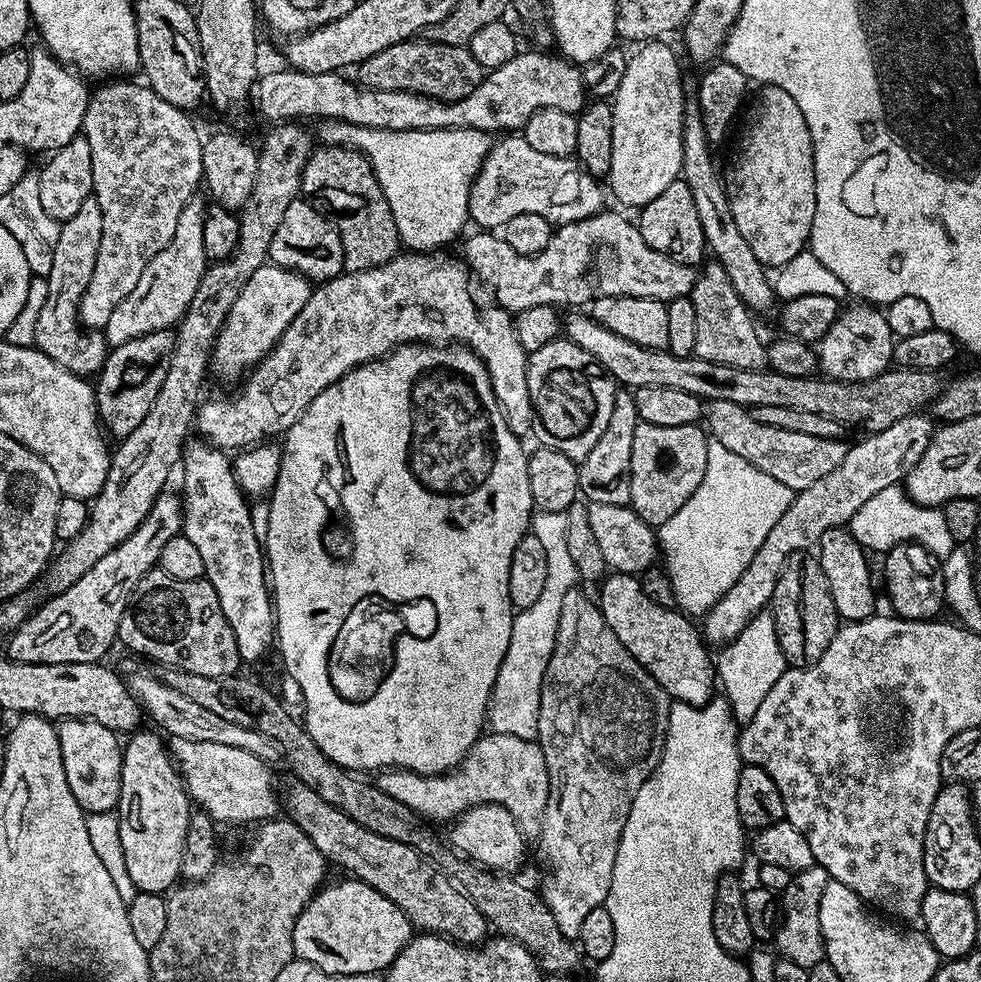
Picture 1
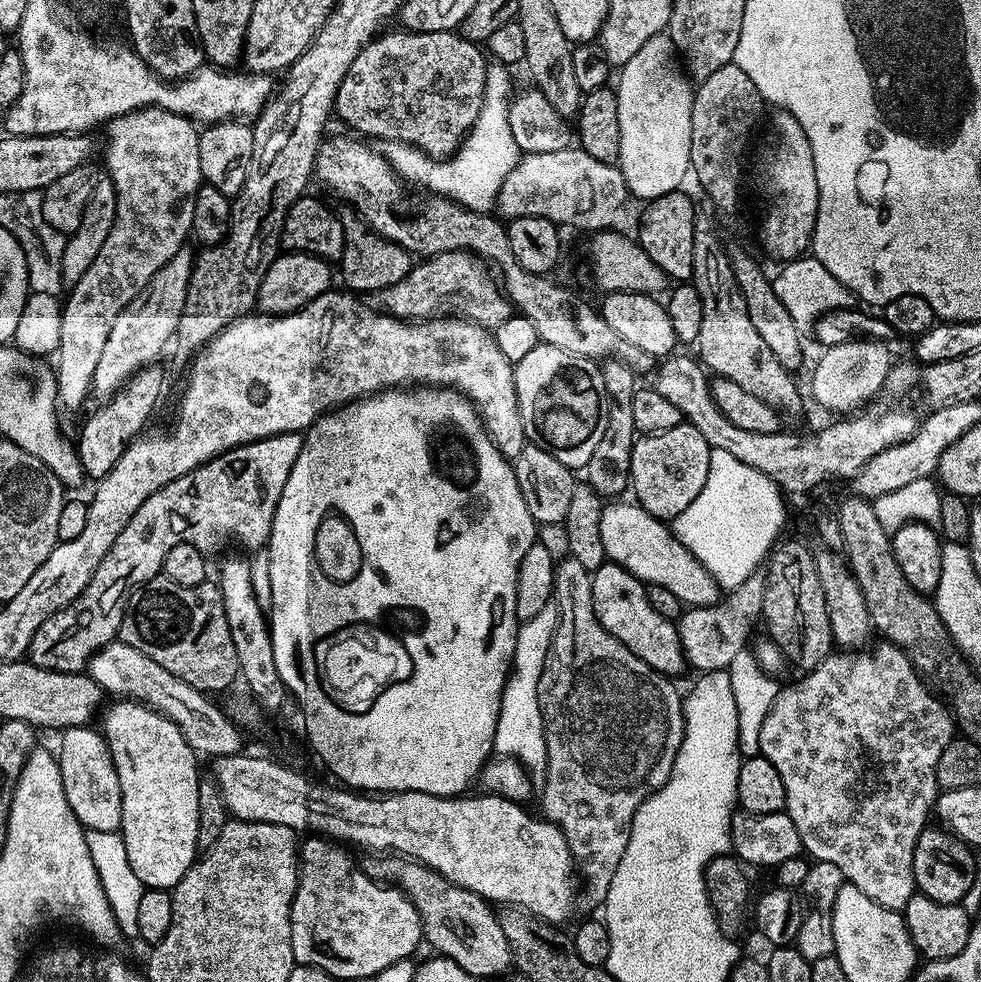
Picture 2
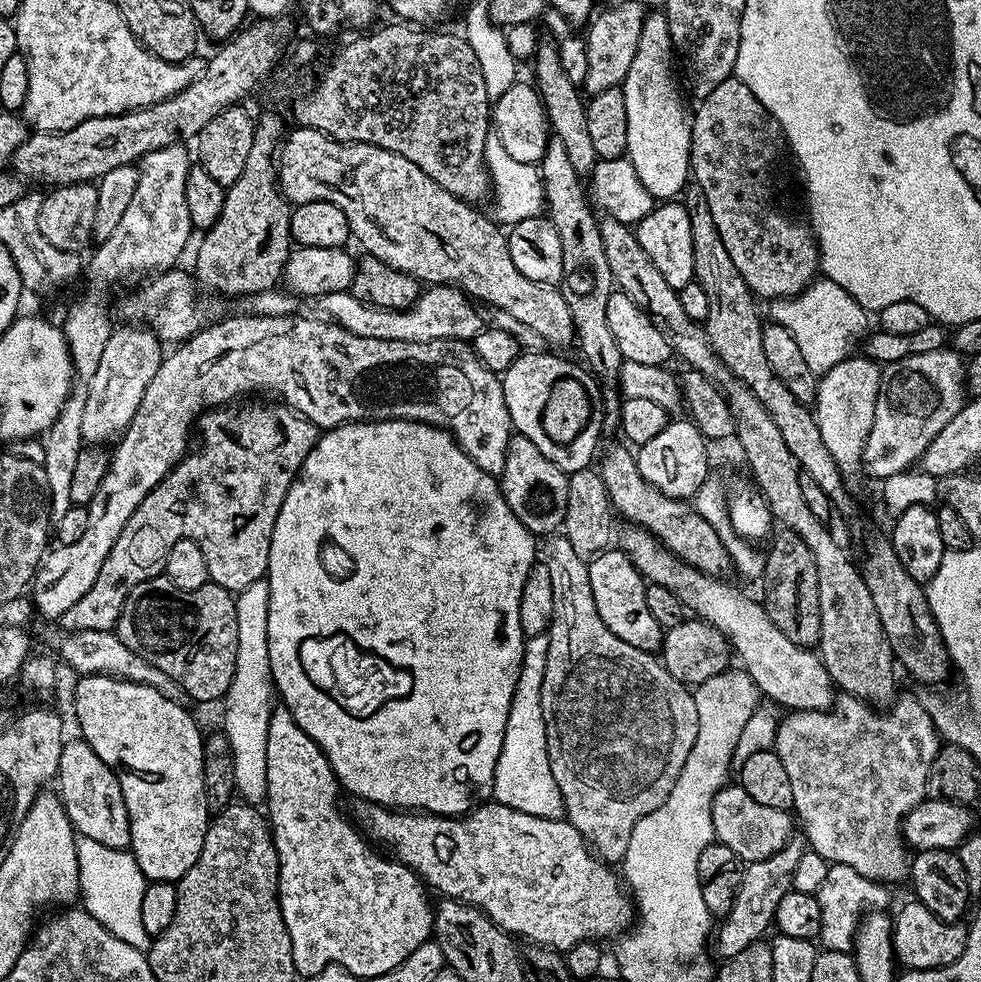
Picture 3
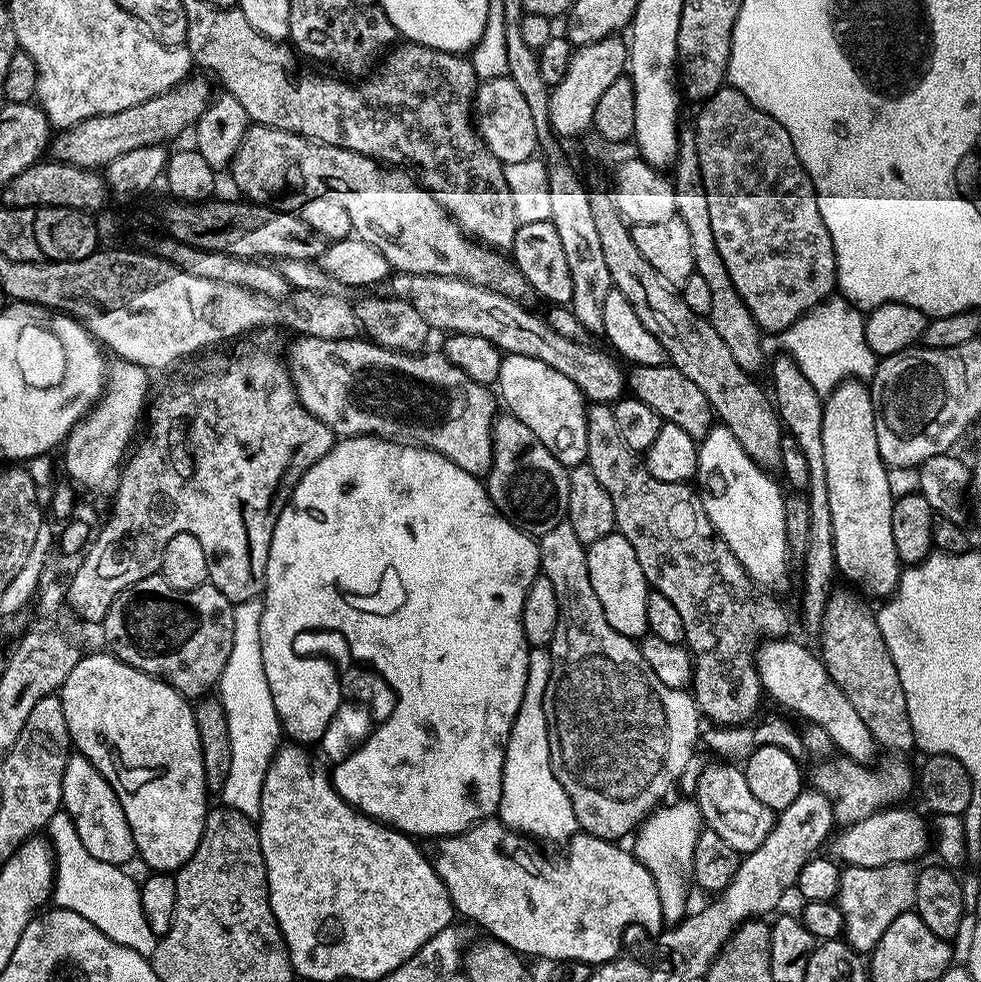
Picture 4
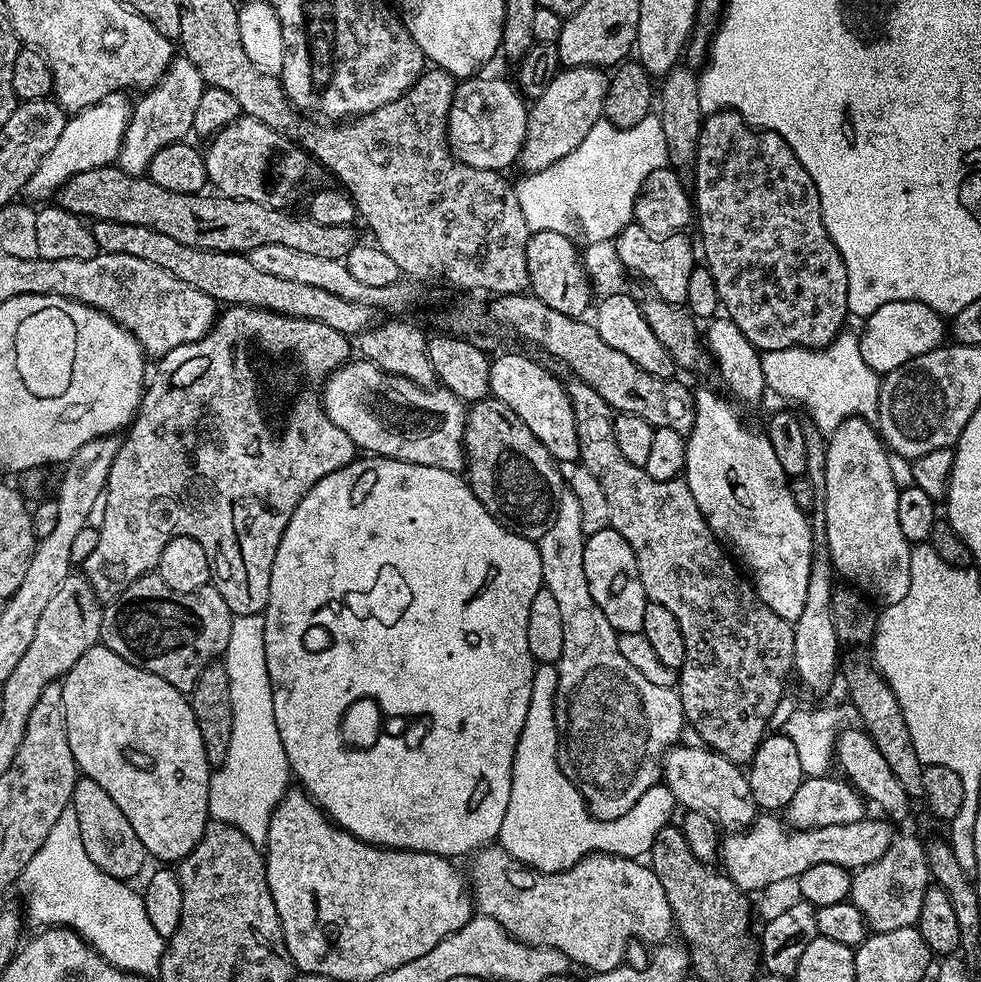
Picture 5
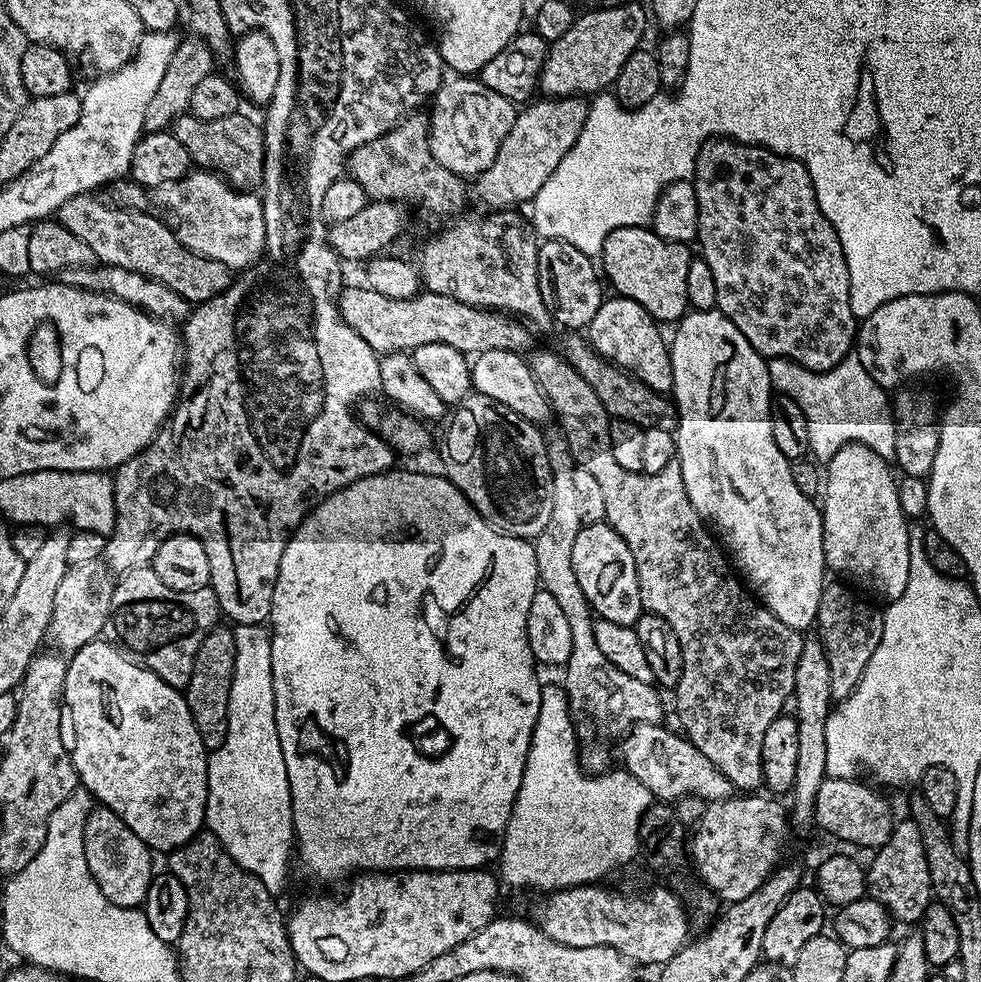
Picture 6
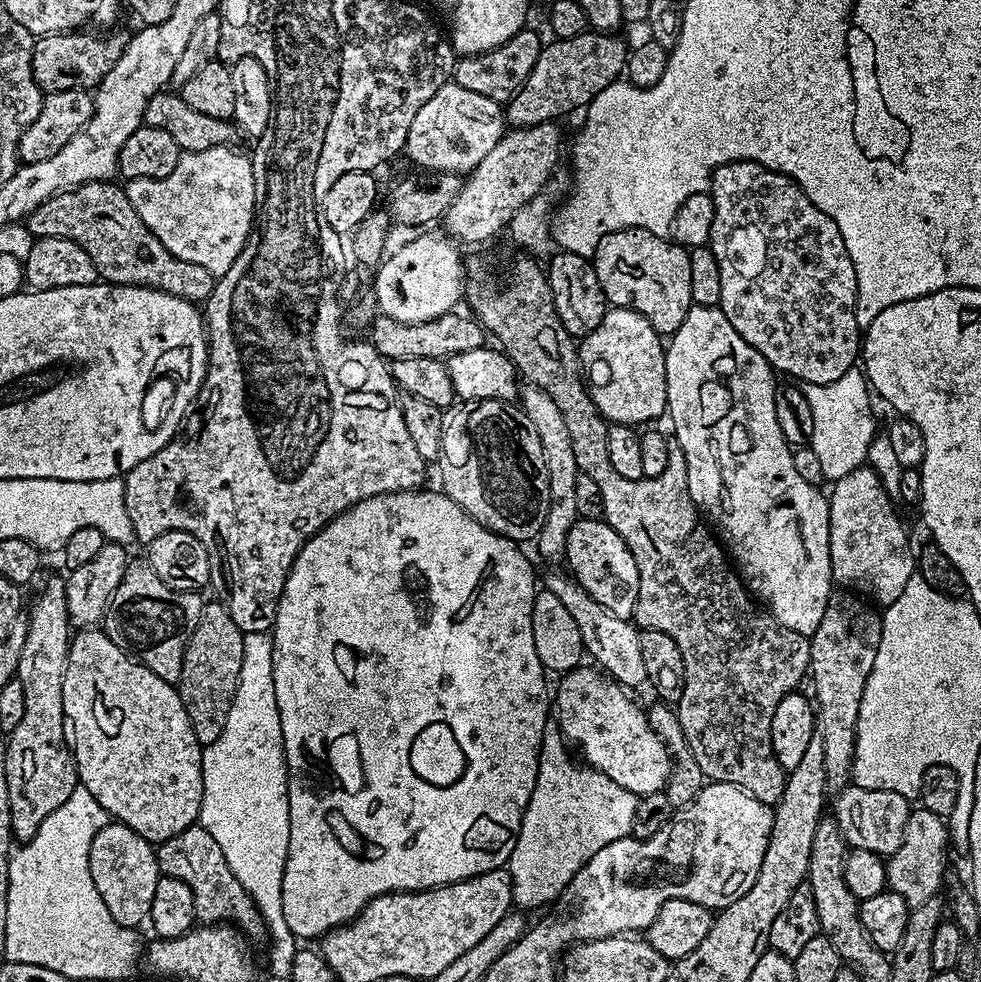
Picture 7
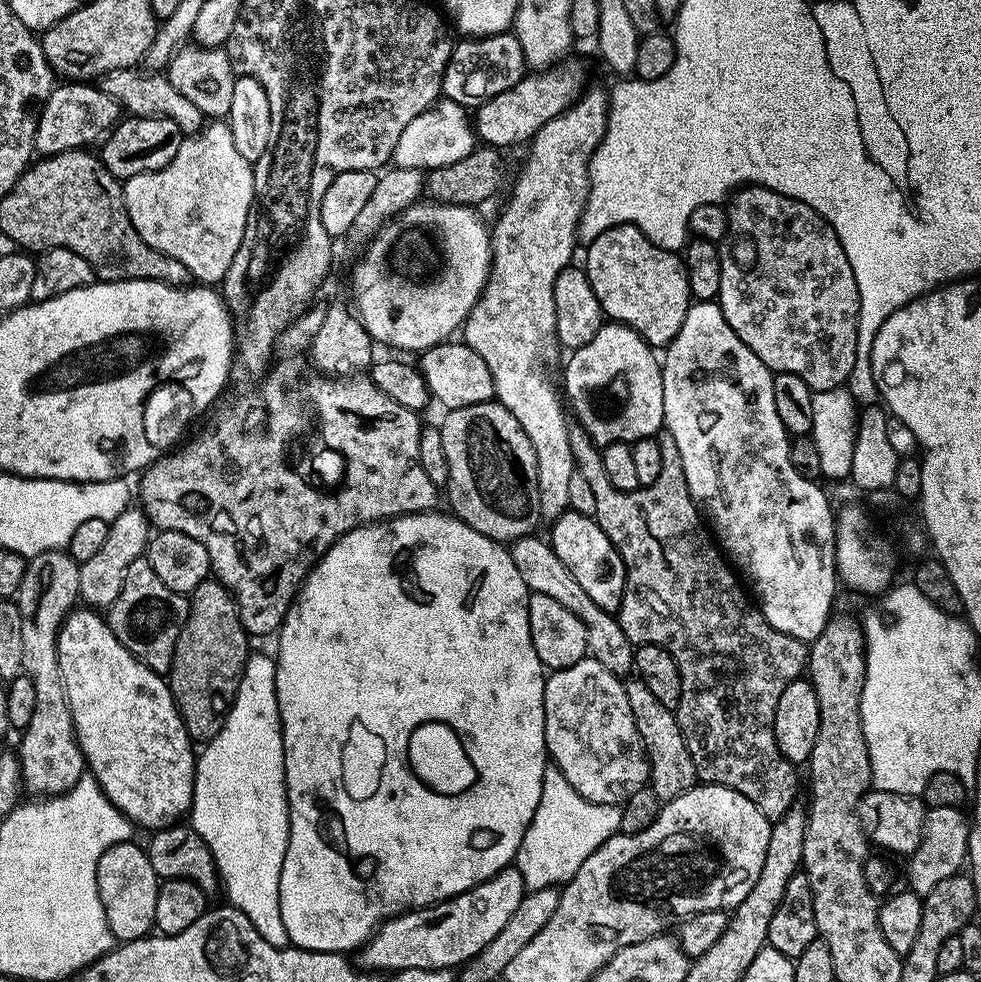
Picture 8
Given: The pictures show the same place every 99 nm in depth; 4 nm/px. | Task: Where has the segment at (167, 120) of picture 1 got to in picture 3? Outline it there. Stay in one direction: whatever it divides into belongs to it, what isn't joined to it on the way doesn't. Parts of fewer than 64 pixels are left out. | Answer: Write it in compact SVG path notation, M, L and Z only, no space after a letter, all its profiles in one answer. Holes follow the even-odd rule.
M183 143L162 146L160 150L147 152L139 159L138 190L134 190L134 199L130 201L130 206L126 206L126 211L118 221L118 227L110 233L110 238L99 241L95 245L96 253L86 260L88 293L81 300L73 302L68 317L62 323L76 381L58 418L42 436L42 463L46 470L52 506L50 520L53 525L65 516L66 510L74 507L70 498L70 485L78 454L85 447L82 438L82 410L86 407L88 383L94 378L94 370L98 370L98 362L102 359L102 350L106 350L106 342L110 342L114 331L114 323L108 317L108 295L115 284L132 280L135 276L144 278L149 274L175 269L176 259L183 254L188 239L194 235L190 210L186 206L186 174L190 167L190 152L184 148L187 147Z

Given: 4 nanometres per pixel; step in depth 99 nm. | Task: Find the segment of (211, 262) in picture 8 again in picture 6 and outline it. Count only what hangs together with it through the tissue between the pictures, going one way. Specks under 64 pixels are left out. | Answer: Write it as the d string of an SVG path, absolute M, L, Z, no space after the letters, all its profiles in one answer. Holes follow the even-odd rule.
M193 170L181 180L166 182L158 186L154 190L154 204L161 208L159 211L174 229L182 246L186 246L194 254L214 258L214 262L222 262L227 268L233 270L243 270L255 265L265 253L266 222L264 221L263 199L255 191L233 188L223 176L215 171Z

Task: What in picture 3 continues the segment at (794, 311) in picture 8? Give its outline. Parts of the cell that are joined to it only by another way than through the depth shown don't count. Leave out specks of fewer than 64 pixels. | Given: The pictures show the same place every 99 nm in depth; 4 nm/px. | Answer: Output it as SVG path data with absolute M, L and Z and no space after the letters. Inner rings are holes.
M733 77L719 82L714 90L701 99L694 108L692 116L692 145L690 146L690 176L694 181L695 187L702 190L702 194L706 194L706 203L710 205L710 214L714 217L714 226L718 226L718 235L722 238L722 243L726 246L726 250L730 253L730 262L734 262L738 274L742 274L742 278L746 282L746 286L752 291L753 296L764 302L771 302L782 299L784 297L796 296L803 292L811 282L817 279L818 269L820 268L820 245L816 243L816 237L813 229L807 223L804 224L800 220L795 220L788 213L788 208L784 205L784 180L780 175L783 174L784 168L780 164L776 164L783 158L784 152L786 156L786 137L780 123L760 102L754 97L754 92L740 79Z

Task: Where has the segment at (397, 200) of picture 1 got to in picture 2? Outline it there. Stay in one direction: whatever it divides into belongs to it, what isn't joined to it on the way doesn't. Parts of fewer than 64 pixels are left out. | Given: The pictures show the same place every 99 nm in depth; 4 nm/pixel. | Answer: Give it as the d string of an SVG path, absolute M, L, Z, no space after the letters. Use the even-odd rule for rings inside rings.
M489 63L482 110L478 110L478 118L460 144L460 149L447 160L434 160L422 150L400 140L387 141L383 145L382 155L397 176L417 189L429 188L429 193L446 196L472 212L491 213L496 207L498 190L502 190L502 182L506 182L506 174L514 170L522 155L514 142L514 134L510 134L508 105L514 89L512 76L508 72L511 72L509 65Z

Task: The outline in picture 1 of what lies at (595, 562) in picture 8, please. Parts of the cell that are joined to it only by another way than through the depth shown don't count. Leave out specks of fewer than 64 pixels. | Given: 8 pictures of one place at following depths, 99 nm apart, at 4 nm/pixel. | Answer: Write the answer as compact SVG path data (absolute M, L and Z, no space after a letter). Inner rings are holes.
M627 572L605 575L599 588L598 603L606 626L614 630L618 642L634 654L669 698L699 708L711 702L715 693L712 691L718 688L718 677L713 653L708 653L710 648L701 629L697 625L695 628L692 625L695 623L676 608L663 608L658 602L650 602L635 575Z

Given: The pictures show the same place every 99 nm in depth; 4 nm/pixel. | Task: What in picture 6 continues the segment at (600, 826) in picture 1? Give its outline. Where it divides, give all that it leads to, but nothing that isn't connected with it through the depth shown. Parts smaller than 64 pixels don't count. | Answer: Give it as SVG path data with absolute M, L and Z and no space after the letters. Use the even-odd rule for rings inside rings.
M549 431L546 439L550 474L554 482L554 510L550 510L550 518L546 521L542 534L534 538L539 587L558 601L558 606L566 613L566 619L570 622L574 646L570 646L570 658L563 669L565 672L562 684L568 694L572 723L576 725L576 739L585 753L596 752L600 748L596 741L596 724L608 724L612 732L618 731L620 724L660 724L663 721L664 704L660 701L661 693L652 684L638 682L638 678L622 674L622 670L618 670L618 666L614 666L614 662L610 662L610 658L606 658L606 654L598 650L598 642L594 642L594 616L587 598L582 594L578 574L574 574L574 542L578 539L578 530L582 526L582 518L578 515L580 503L574 486L576 459L570 454L563 432Z

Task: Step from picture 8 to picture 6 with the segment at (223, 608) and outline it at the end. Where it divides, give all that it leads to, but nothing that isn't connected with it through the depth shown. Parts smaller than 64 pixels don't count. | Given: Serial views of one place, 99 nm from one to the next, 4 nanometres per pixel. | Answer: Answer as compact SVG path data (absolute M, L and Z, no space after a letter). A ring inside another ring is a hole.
M223 626L212 628L210 634L206 634L202 646L198 646L190 682L187 688L183 689L184 701L188 703L188 709L194 718L194 726L198 726L198 734L202 734L202 742L209 750L222 746L222 742L226 742L235 653L233 629L223 628Z

